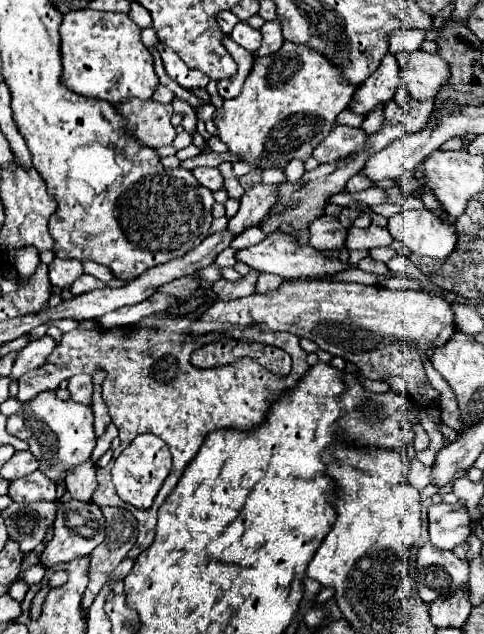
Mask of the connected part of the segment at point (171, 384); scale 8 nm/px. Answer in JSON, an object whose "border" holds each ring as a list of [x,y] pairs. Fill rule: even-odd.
{"border":[[[76,328],[62,336],[60,344],[54,348],[54,352],[46,358],[46,362],[26,372],[18,378],[18,394],[16,398],[22,402],[28,402],[42,390],[56,390],[56,386],[62,380],[68,380],[74,374],[92,374],[98,366],[106,370],[104,380],[104,392],[102,398],[108,406],[112,424],[118,428],[121,444],[113,451],[110,464],[97,470],[98,488],[92,494],[92,502],[100,508],[106,506],[118,506],[132,512],[132,516],[138,520],[138,540],[134,548],[128,552],[128,558],[136,558],[140,552],[148,548],[154,540],[158,521],[158,508],[162,502],[170,496],[174,486],[184,474],[184,468],[192,462],[192,458],[198,454],[200,446],[204,444],[204,438],[222,428],[234,428],[242,432],[252,432],[266,420],[266,412],[272,408],[276,400],[280,400],[282,392],[292,390],[300,378],[308,372],[306,366],[306,352],[300,348],[298,338],[294,334],[282,334],[274,336],[274,332],[254,332],[254,342],[276,346],[292,356],[292,372],[288,376],[276,376],[268,372],[266,368],[258,366],[250,358],[242,358],[232,366],[220,366],[212,370],[198,370],[190,364],[190,354],[206,344],[206,338],[202,340],[190,340],[184,332],[134,332],[130,340],[118,340],[114,332],[110,330],[82,330]],[[138,434],[154,434],[162,438],[170,452],[172,452],[172,472],[166,478],[164,486],[160,488],[154,508],[150,510],[138,510],[127,506],[122,500],[118,500],[116,488],[112,484],[111,469],[116,458],[130,444],[134,436]]]}

